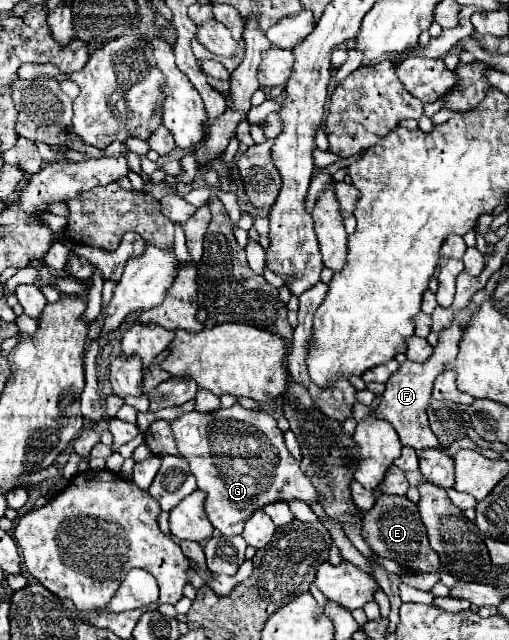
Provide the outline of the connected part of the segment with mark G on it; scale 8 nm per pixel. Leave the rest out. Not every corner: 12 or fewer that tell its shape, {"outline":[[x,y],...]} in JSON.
{"outline":[[240,404],[170,426],[206,516],[240,534],[318,502],[276,420]]}

